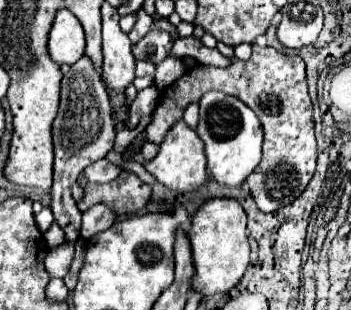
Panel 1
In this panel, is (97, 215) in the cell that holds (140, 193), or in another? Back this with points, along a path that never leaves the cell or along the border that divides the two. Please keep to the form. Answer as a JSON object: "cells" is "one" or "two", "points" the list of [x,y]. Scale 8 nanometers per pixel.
{"cells":"two","points":[[82,213],[92,208],[92,206],[102,203],[107,204],[112,210],[115,210],[116,214],[120,218]]}

